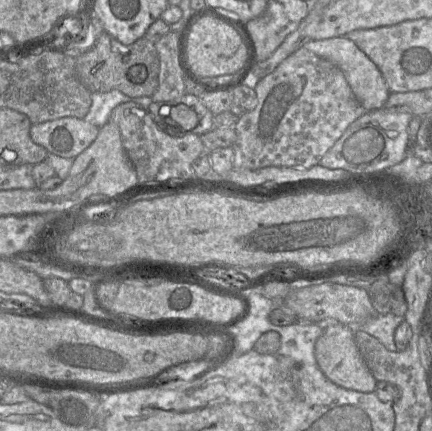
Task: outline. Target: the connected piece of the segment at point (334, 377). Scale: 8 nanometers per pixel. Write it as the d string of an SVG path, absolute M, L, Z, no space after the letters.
M328 322L315 342L314 355L318 367L334 384L363 393L374 392L377 381L367 368L355 342L355 327L340 322Z

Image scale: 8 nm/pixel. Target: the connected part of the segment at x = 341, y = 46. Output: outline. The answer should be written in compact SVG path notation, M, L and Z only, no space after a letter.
M333 37L309 40L303 46L341 69L354 96L366 111L383 108L390 95L385 80L375 63L352 40Z

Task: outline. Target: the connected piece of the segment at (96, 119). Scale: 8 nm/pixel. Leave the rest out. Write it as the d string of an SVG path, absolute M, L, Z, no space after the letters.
M110 90L108 92L93 92L91 93L91 106L83 118L97 127L102 127L109 121L112 110L119 104L125 102L133 102L141 105L144 109L152 103L151 97L136 97L126 96L118 90Z

